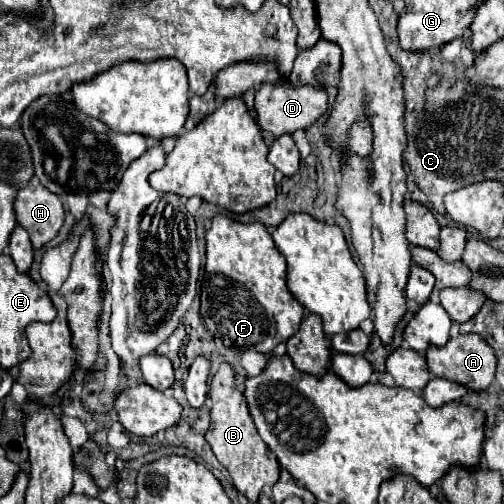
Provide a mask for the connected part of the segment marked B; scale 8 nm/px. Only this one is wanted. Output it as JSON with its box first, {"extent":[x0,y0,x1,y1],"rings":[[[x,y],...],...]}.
{"extent":[206,363,280,503],"rings":[[[222,363],[216,375],[210,379],[210,415],[212,415],[212,421],[206,433],[206,441],[210,443],[212,453],[228,469],[234,481],[234,487],[242,495],[246,495],[252,503],[256,503],[260,491],[266,485],[274,485],[278,481],[280,465],[276,461],[276,455],[260,439],[256,425],[250,417],[244,393],[236,387],[234,371],[228,363]]]}

